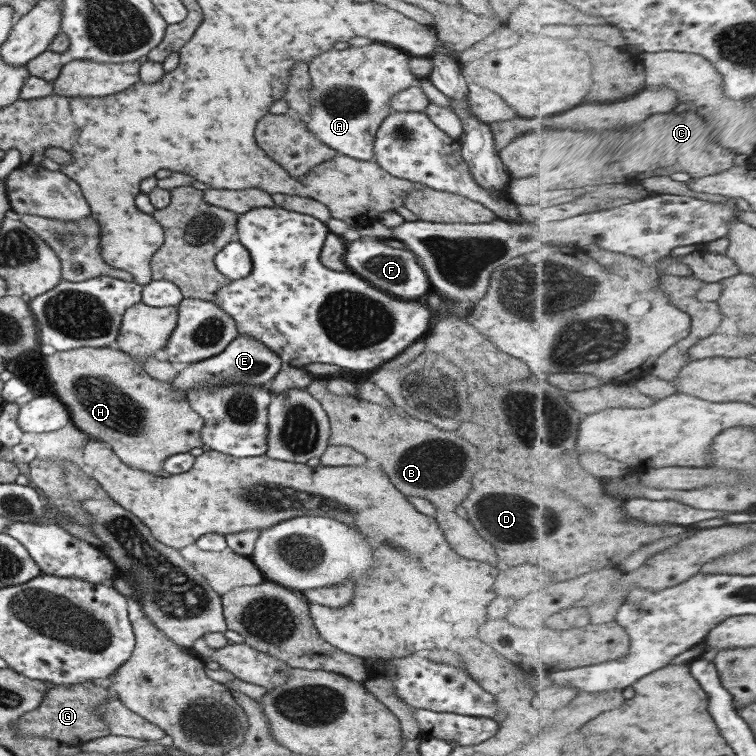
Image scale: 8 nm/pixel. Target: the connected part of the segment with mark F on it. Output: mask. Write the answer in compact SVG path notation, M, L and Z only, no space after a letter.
M377 238L357 239L355 242L345 242L345 246L342 262L348 271L367 282L367 284L375 286L377 290L390 295L393 299L418 301L432 290L426 275L418 264L418 258L409 250L397 250L391 247L390 241Z

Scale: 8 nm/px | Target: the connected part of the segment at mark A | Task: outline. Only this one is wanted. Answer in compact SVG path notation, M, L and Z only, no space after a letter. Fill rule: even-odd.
M383 43L362 47L329 49L311 58L307 63L311 107L302 121L319 142L337 154L360 161L373 159L373 139L379 123L391 112L389 98L417 83L409 70L411 56Z

